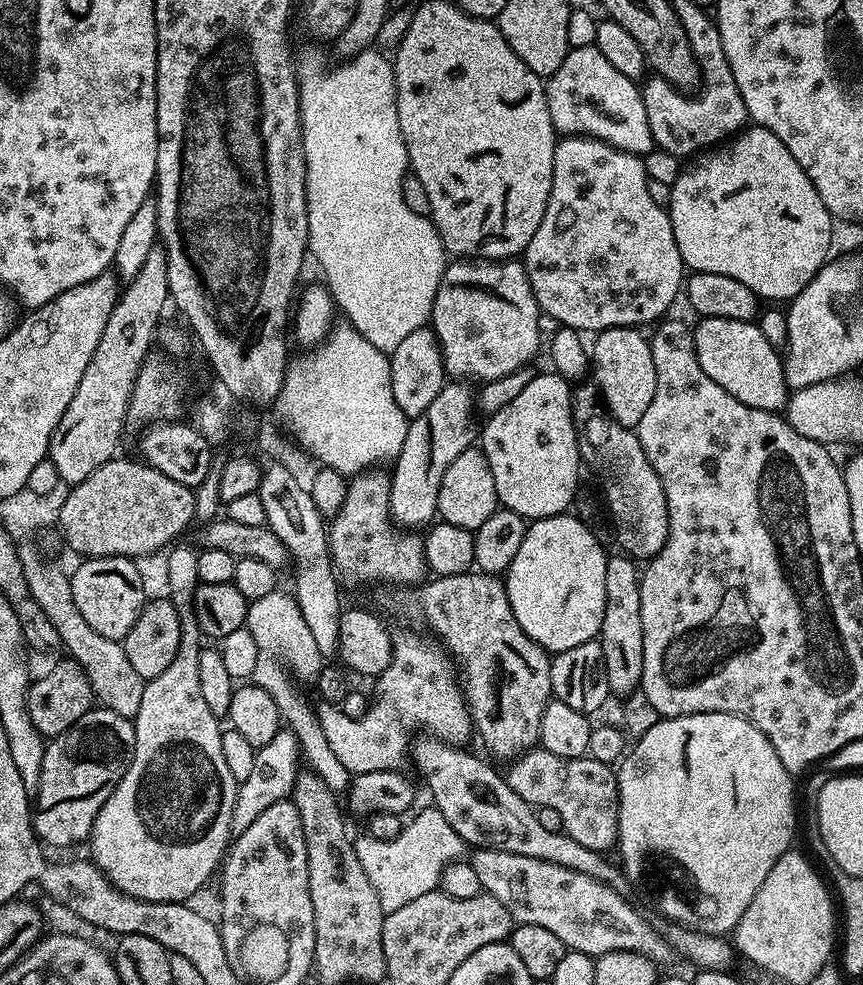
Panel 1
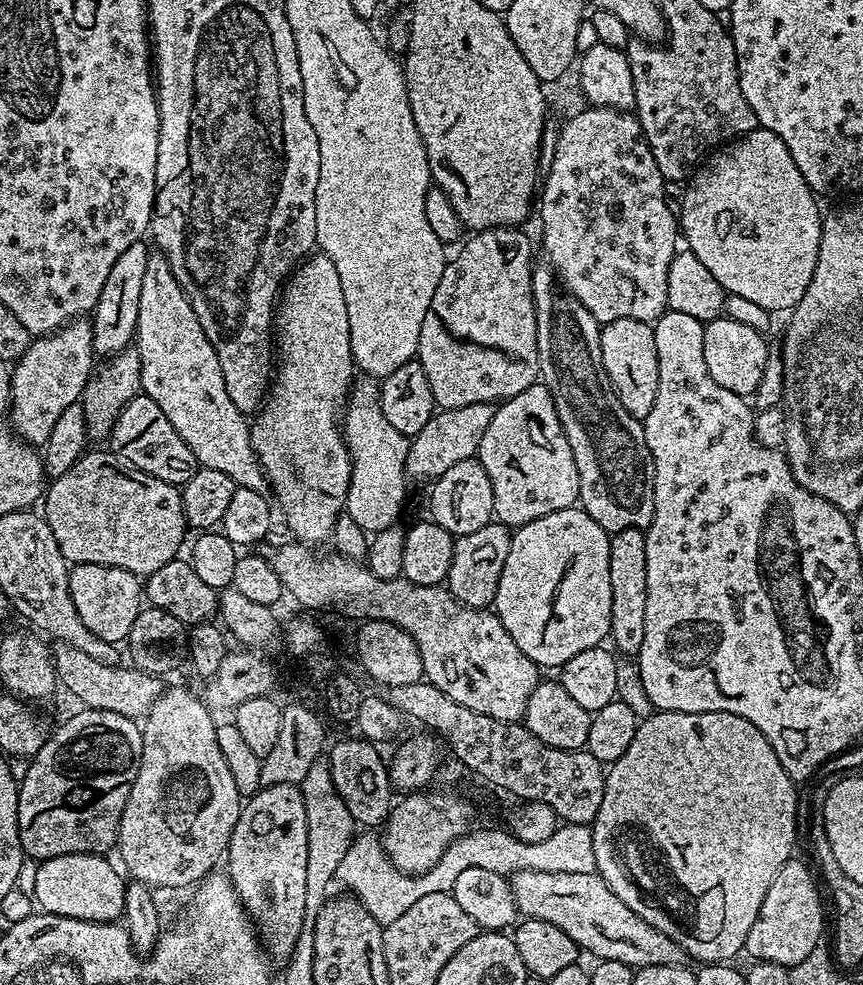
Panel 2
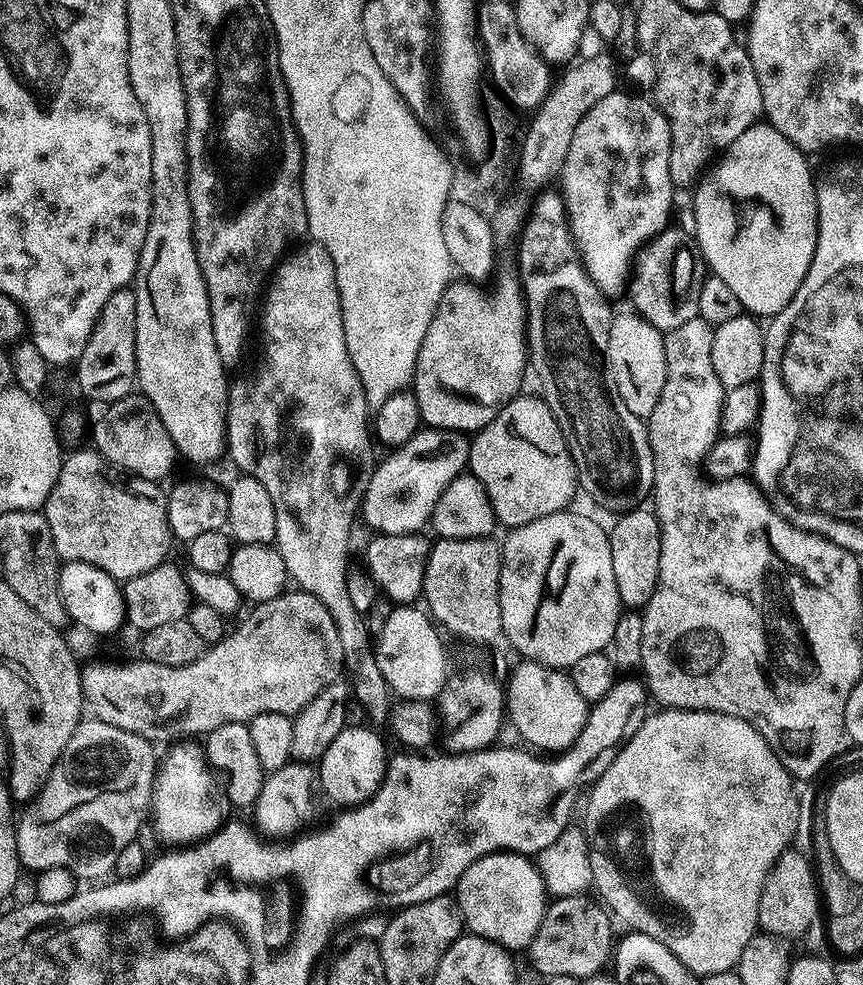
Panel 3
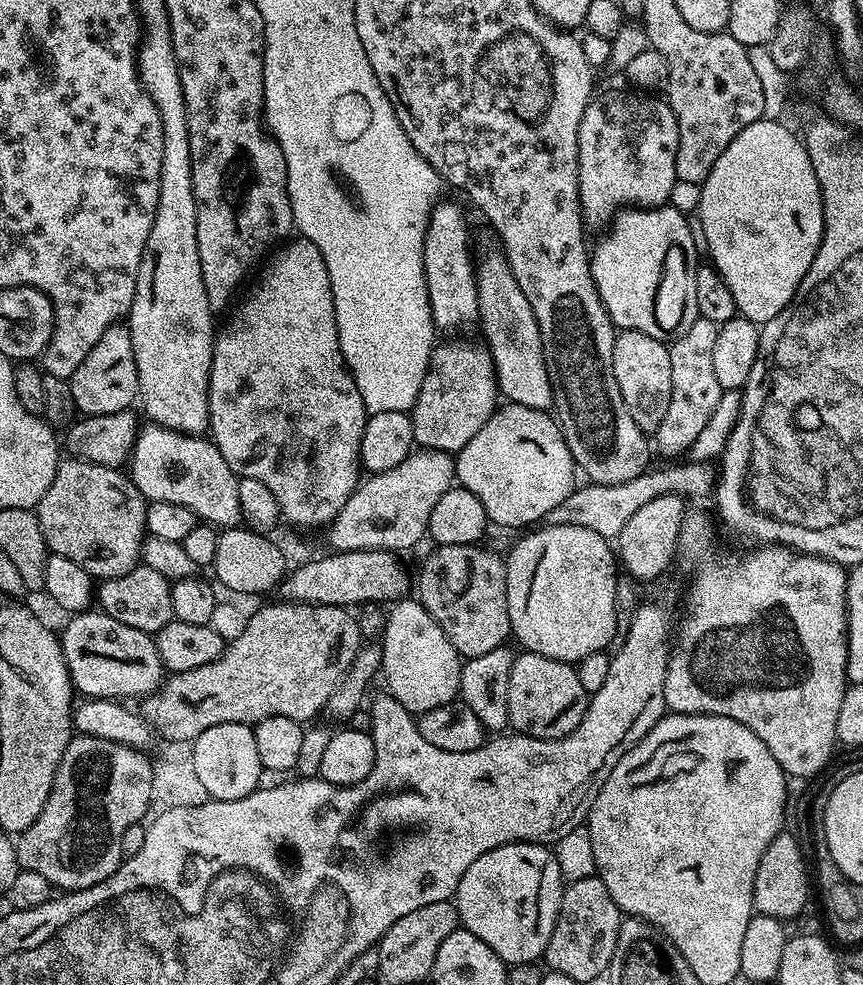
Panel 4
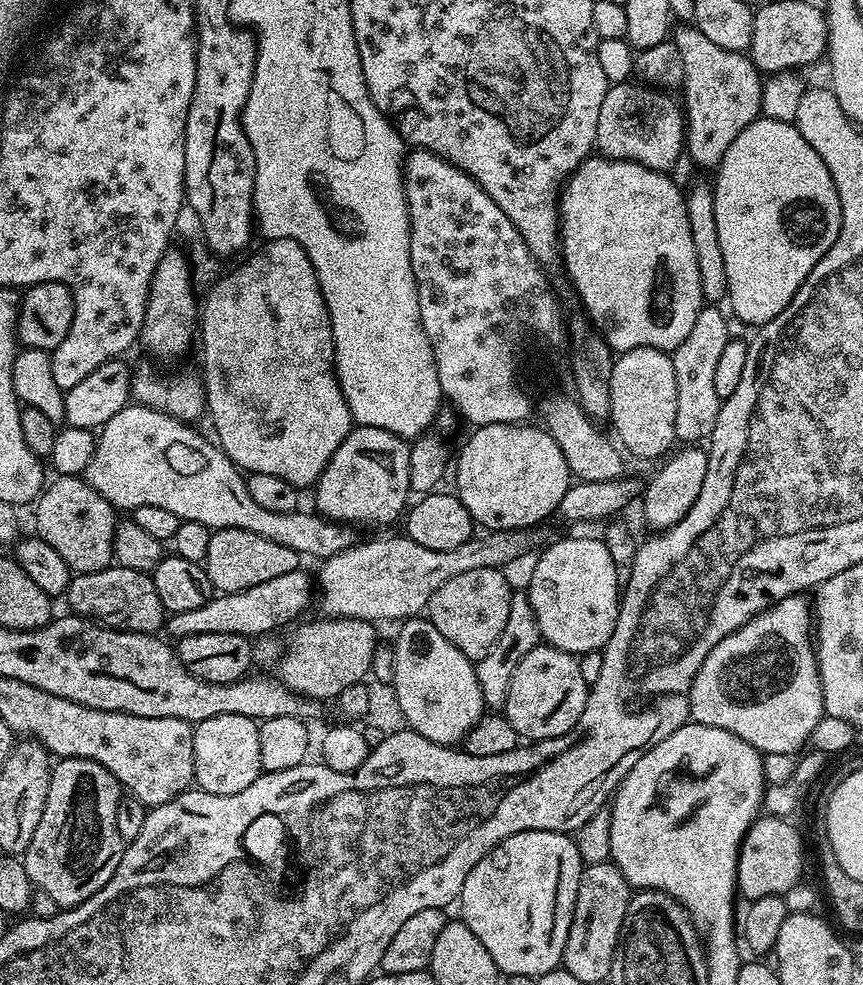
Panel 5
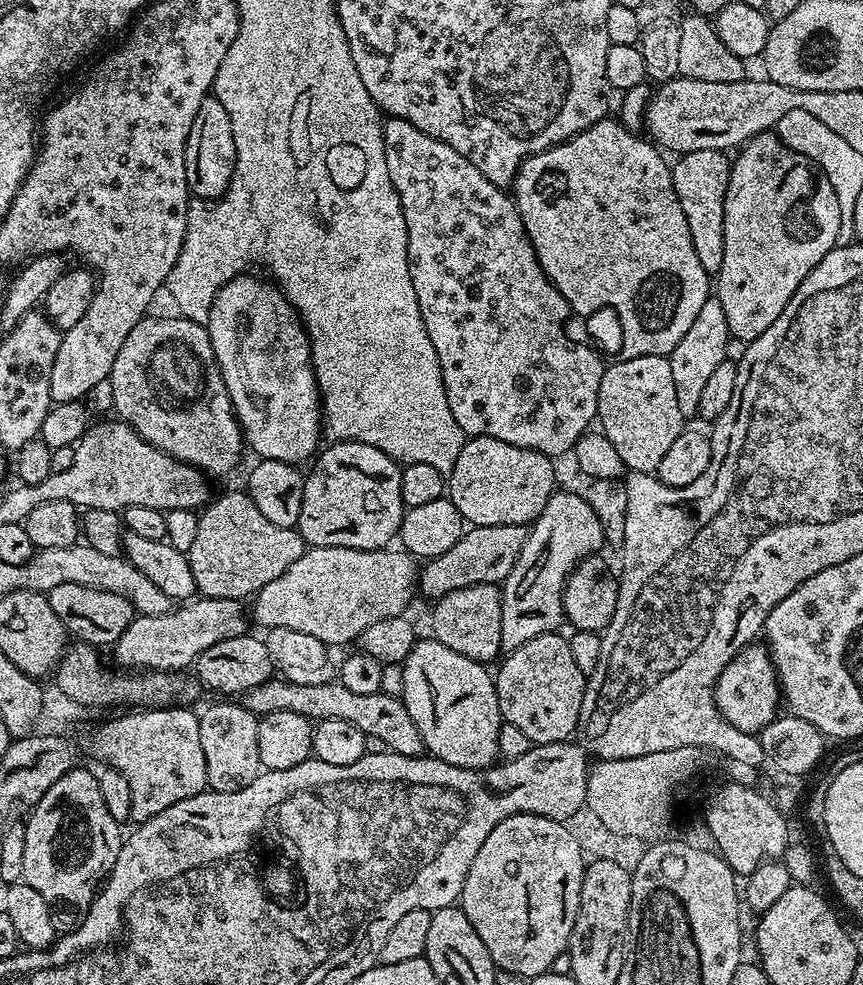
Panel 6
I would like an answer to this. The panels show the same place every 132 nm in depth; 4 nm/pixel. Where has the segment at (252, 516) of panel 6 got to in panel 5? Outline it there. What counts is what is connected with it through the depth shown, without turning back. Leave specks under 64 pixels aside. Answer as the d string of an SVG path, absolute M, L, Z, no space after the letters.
M222 528L213 531L210 538L210 550L206 550L203 565L217 593L250 590L250 586L259 586L269 578L278 578L282 574L290 574L301 567L302 558L290 546L280 546L270 538L262 538L262 534L254 534L250 530Z

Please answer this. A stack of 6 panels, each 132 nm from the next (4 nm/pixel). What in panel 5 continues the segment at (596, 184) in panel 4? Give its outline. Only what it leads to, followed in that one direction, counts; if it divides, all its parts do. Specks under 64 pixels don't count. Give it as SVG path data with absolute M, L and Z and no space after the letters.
M625 82L611 85L602 98L602 111L598 114L598 134L596 135L596 148L599 155L607 156L610 160L637 160L655 172L667 173L668 168L676 164L676 159L682 156L686 148L686 121L679 103L671 100L669 93L647 87L640 82Z

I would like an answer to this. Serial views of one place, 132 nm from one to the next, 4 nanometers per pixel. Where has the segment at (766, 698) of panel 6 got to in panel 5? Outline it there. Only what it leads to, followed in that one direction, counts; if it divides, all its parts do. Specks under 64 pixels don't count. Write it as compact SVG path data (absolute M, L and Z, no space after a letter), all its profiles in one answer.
M797 594L782 598L762 609L738 630L724 636L722 642L706 654L698 674L692 680L688 691L688 715L697 724L730 730L730 734L742 738L742 742L754 746L764 756L799 753L809 743L819 720L825 716L814 647L814 612L809 597Z

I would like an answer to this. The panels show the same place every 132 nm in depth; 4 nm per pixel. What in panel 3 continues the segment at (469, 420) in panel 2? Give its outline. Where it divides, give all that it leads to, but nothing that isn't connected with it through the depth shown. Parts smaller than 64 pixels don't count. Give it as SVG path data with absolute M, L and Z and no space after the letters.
M425 427L415 432L388 457L377 463L364 491L362 518L376 534L397 536L420 532L431 521L434 506L442 498L442 490L468 468L470 440L467 435L448 432L444 428Z

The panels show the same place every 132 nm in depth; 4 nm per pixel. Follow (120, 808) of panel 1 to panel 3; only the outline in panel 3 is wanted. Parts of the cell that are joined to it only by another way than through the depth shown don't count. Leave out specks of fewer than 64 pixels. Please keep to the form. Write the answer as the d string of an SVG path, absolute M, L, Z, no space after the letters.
M176 742L172 746L165 756L163 753L156 770L150 803L150 828L152 824L157 838L165 840L170 844L168 846L191 846L208 839L225 823L226 796L199 743Z

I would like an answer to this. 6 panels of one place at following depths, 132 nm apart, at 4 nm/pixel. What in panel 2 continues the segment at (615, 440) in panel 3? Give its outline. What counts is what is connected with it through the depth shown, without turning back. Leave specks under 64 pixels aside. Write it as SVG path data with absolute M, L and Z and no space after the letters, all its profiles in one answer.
M547 262L537 263L532 269L532 293L536 299L540 380L550 390L550 398L554 398L558 422L562 422L566 442L570 442L570 450L576 459L580 483L579 507L610 534L631 528L646 530L654 518L654 462L646 446L641 417L630 415L626 406L622 406L606 374L600 345L602 326L594 314L590 314L576 298L564 291L552 271L552 265Z

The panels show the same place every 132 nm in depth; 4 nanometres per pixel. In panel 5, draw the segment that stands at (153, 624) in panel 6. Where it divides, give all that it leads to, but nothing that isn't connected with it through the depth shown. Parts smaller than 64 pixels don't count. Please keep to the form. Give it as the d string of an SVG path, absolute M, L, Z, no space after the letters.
M297 570L290 574L282 574L278 578L269 578L259 586L250 586L250 590L225 592L213 595L206 606L198 606L198 610L174 612L167 617L166 632L169 637L179 638L190 634L238 634L249 638L259 638L265 634L275 633L275 628L291 622L295 616L303 617L308 603L314 600L314 580Z

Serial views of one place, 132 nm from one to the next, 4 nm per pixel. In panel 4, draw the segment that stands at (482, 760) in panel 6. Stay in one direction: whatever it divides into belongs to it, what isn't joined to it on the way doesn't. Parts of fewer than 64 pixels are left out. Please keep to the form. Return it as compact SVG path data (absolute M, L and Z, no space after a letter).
M416 598L397 600L387 609L388 621L382 637L383 652L381 654L382 677L388 683L387 691L407 712L421 714L436 707L451 705L460 695L460 670L462 657L456 651L450 638L434 622L434 618L426 611Z

